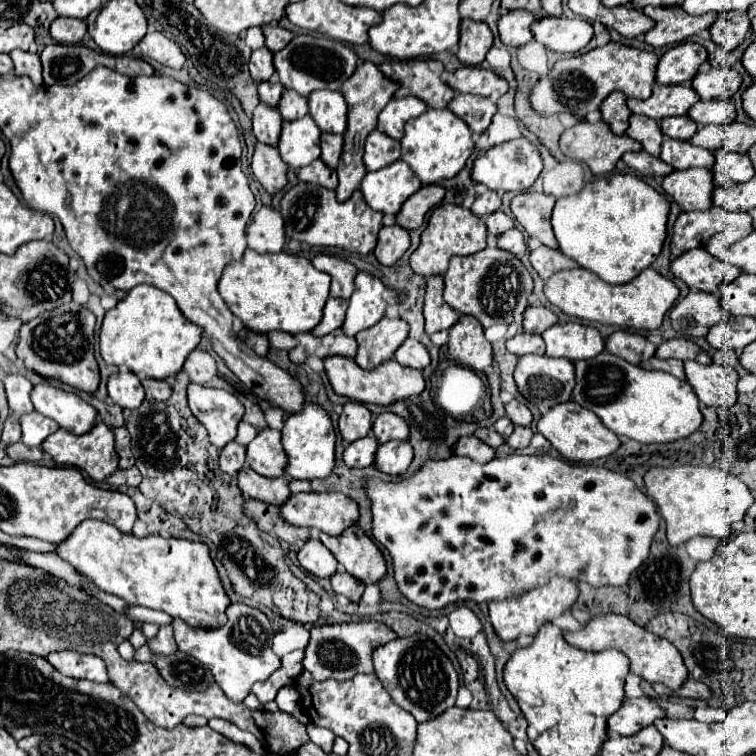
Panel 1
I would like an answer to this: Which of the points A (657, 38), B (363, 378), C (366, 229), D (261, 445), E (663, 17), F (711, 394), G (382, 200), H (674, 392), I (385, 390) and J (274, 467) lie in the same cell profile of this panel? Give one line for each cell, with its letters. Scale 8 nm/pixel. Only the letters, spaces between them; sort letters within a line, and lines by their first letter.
A E
B I
C
D J
F
G
H

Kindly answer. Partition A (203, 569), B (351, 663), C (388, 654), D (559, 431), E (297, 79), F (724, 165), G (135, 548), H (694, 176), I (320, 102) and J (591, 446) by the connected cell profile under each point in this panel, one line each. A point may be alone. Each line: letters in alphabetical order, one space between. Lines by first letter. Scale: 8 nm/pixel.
A G
B
C
D J
E
F
H
I

